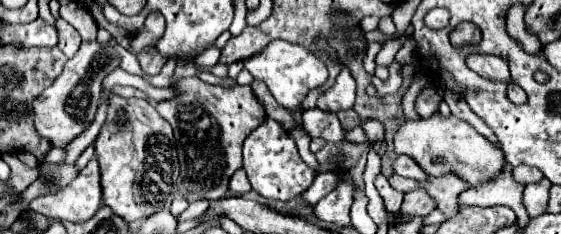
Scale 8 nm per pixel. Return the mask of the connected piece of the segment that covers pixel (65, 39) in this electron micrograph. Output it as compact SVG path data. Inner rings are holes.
M62 17L56 19L56 31L58 31L58 47L66 57L74 57L74 53L80 47L80 35L78 31L66 23Z

